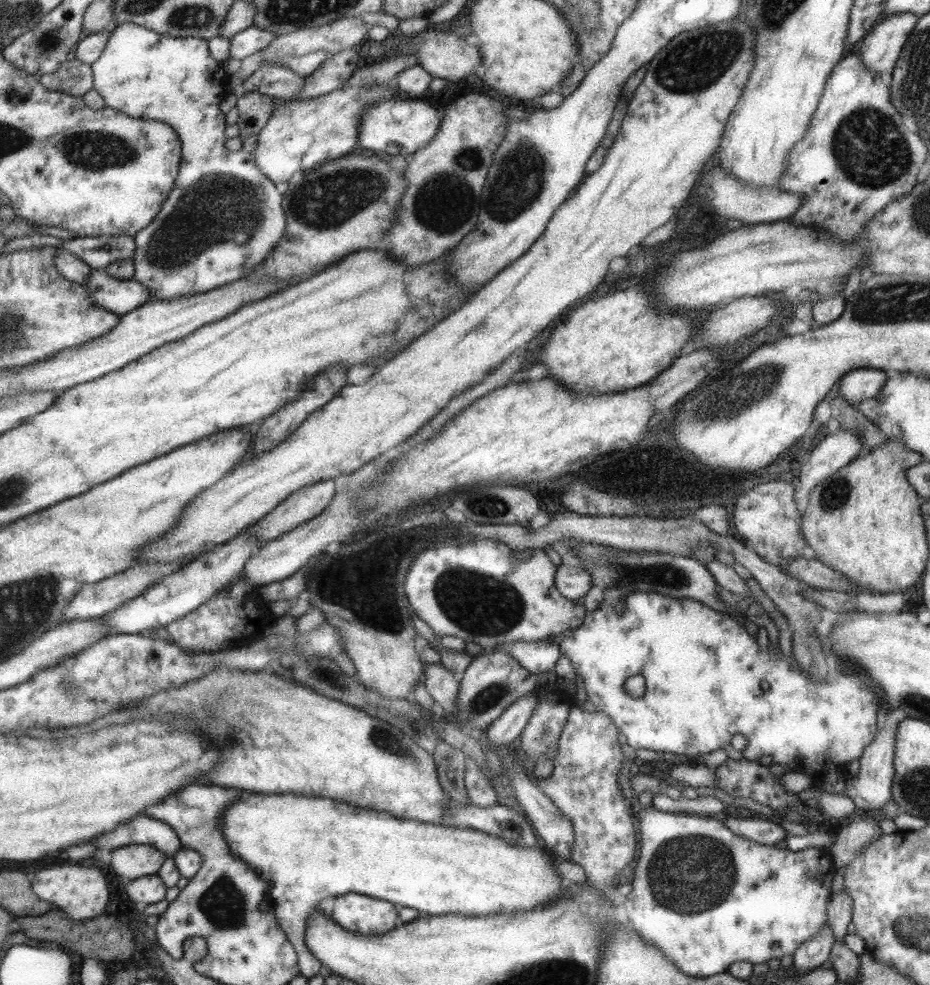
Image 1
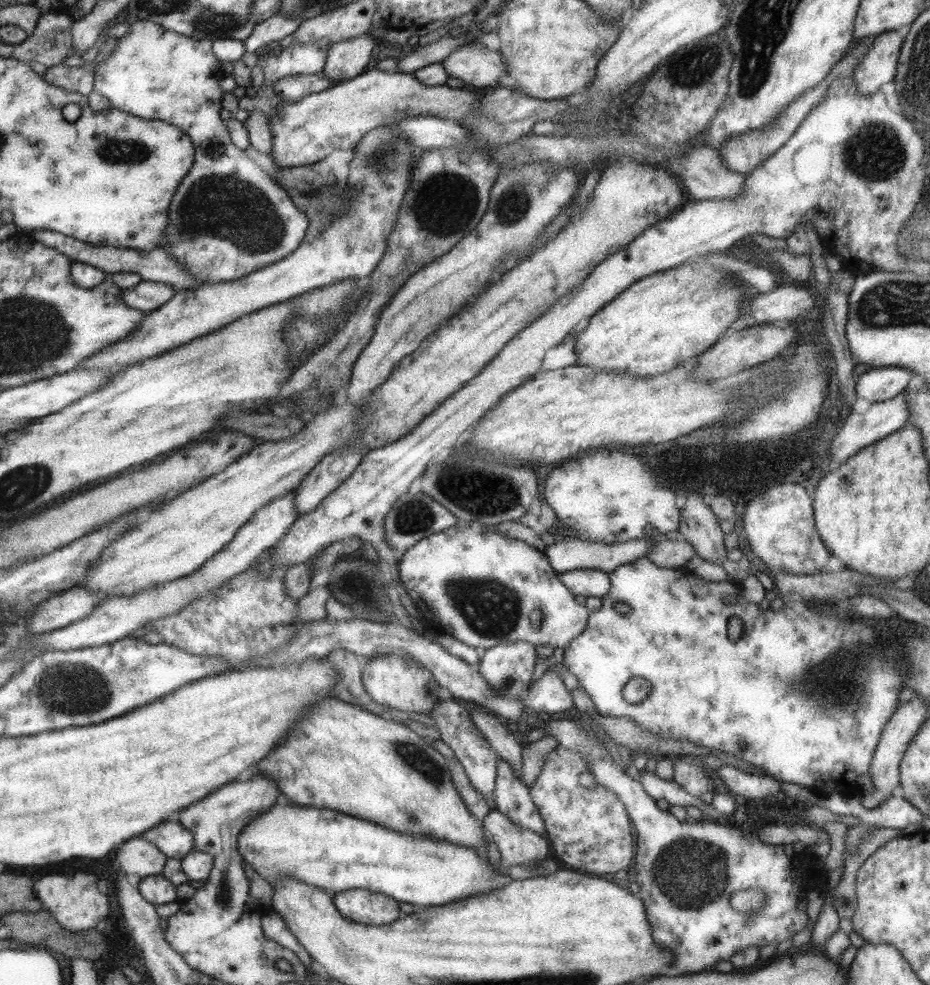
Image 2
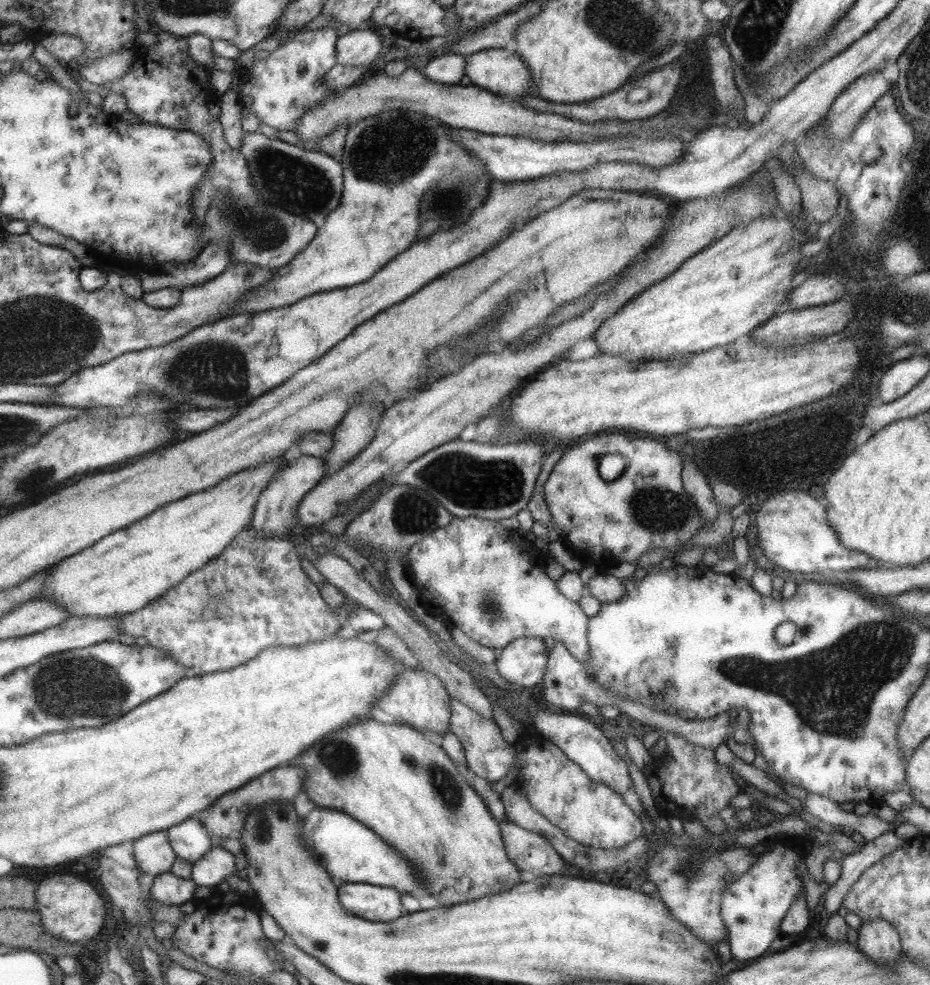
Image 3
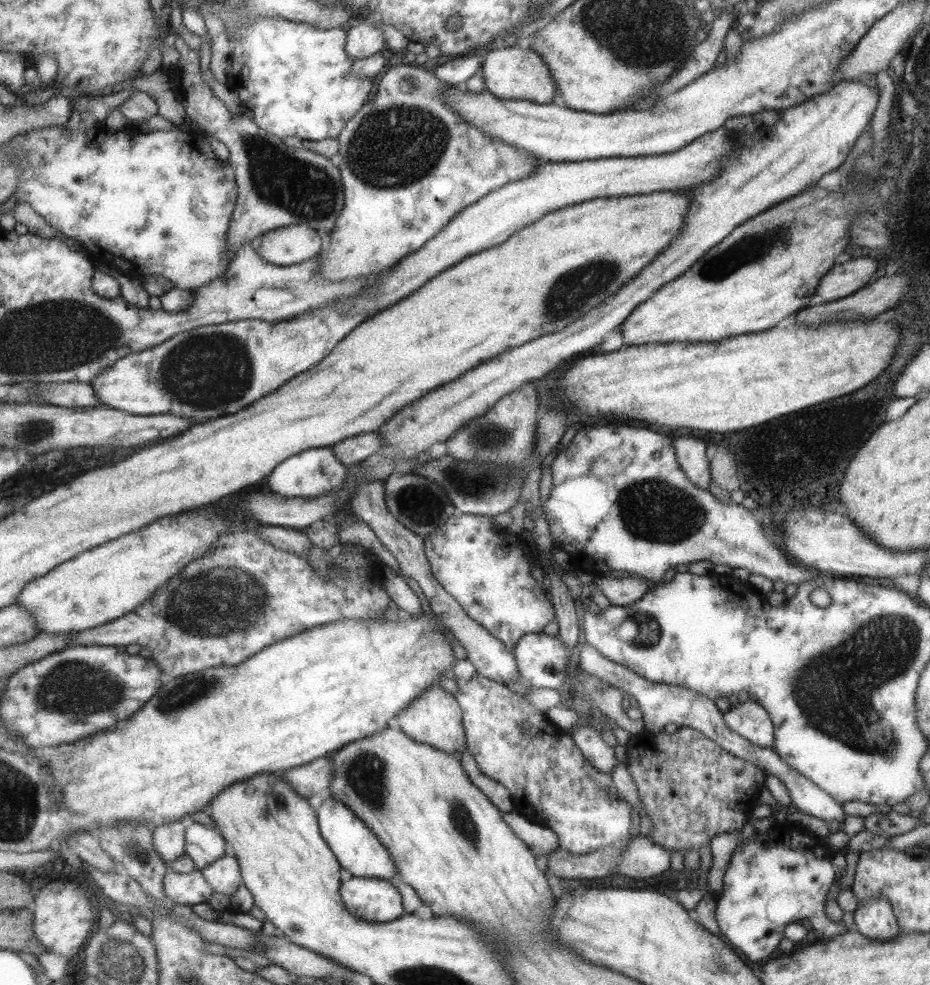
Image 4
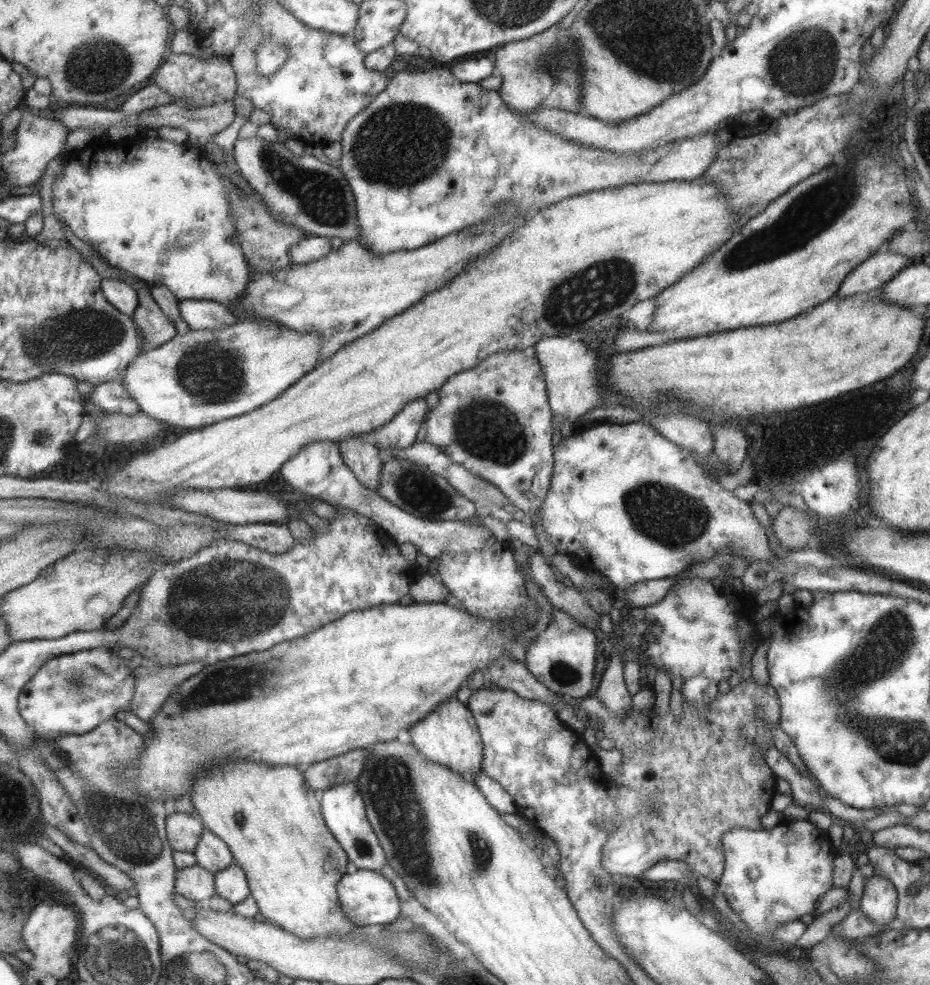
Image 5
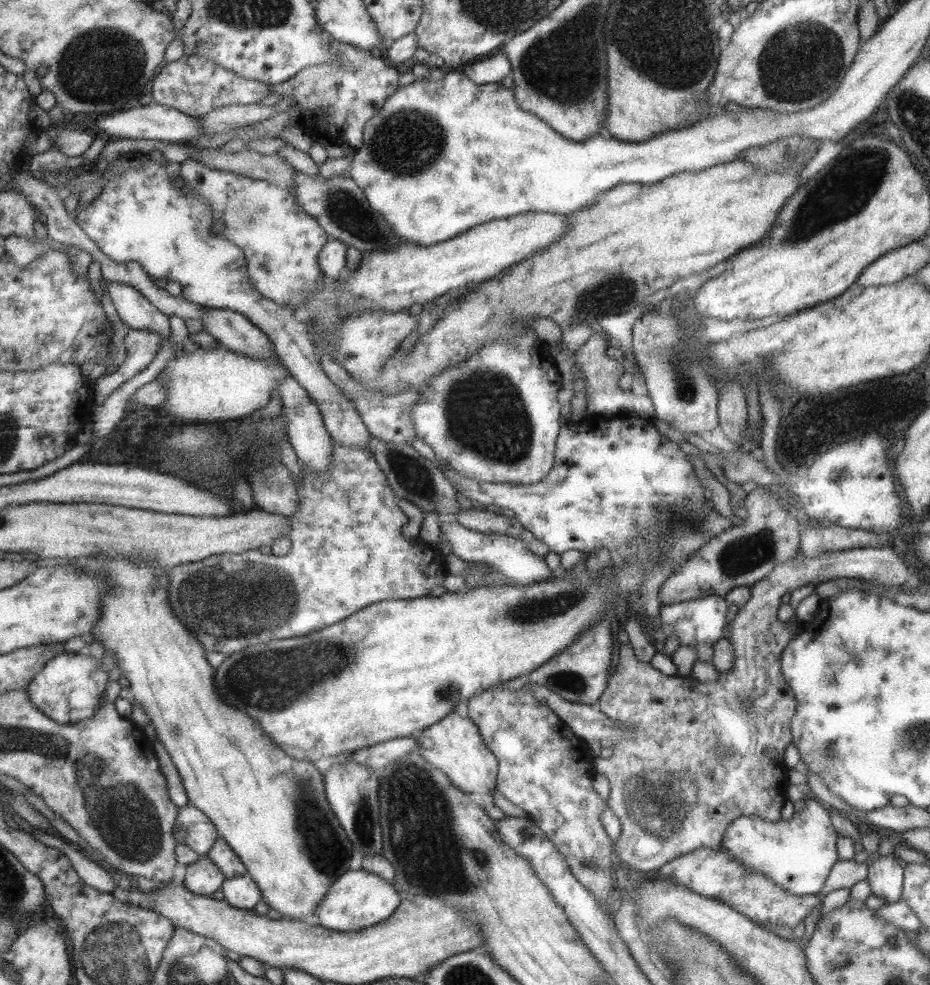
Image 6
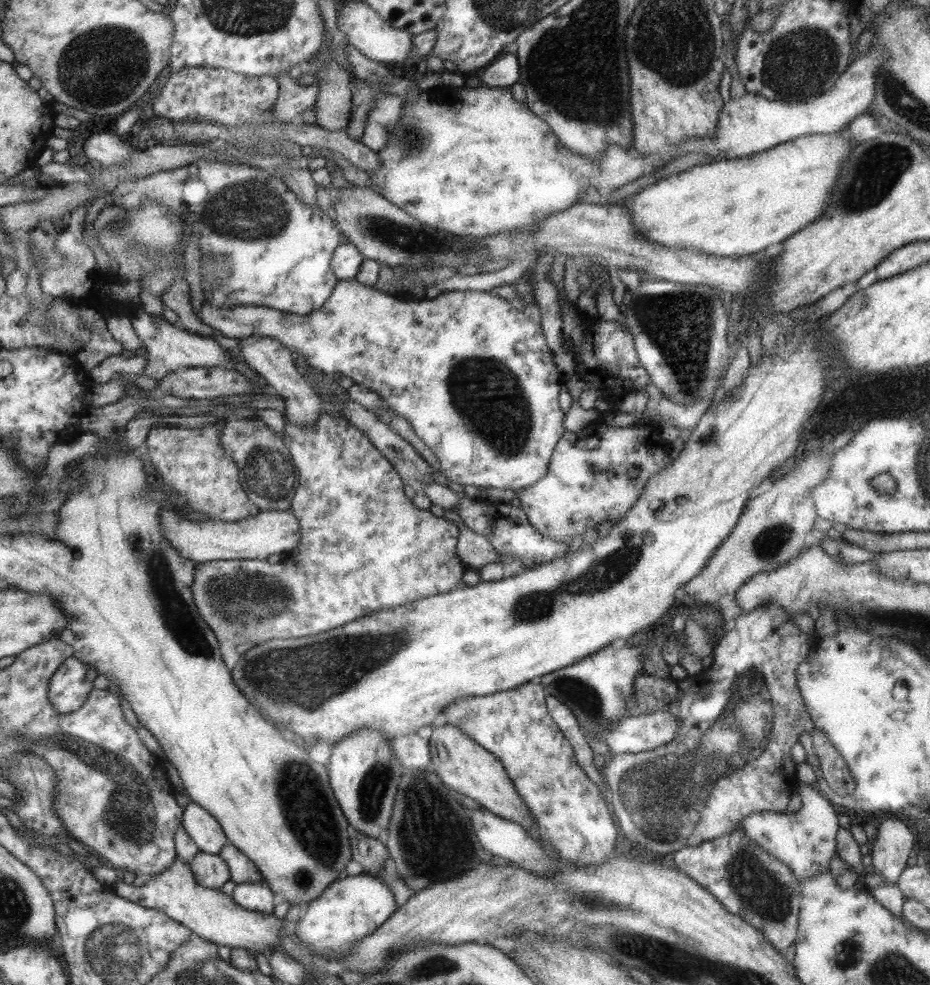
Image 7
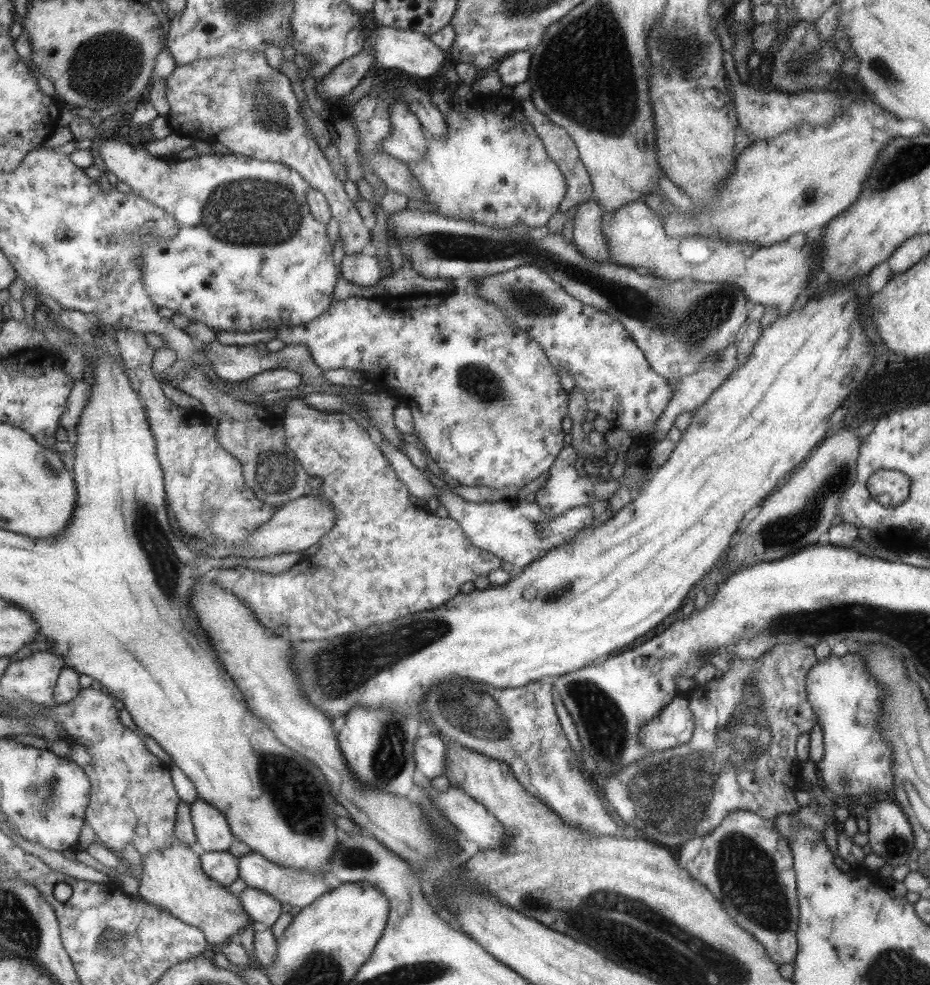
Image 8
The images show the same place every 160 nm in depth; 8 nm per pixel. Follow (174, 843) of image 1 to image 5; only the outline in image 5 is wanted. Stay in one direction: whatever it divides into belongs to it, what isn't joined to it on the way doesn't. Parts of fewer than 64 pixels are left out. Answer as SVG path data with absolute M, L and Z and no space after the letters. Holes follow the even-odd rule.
M203 828L199 838L192 850L197 866L215 874L234 862L228 846L216 834Z

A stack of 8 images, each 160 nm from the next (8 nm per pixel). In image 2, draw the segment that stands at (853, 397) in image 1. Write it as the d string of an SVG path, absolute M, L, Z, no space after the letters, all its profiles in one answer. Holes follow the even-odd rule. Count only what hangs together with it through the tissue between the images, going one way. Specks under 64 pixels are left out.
M877 366L863 372L855 382L857 398L868 403L882 402L903 392L913 372L898 366Z

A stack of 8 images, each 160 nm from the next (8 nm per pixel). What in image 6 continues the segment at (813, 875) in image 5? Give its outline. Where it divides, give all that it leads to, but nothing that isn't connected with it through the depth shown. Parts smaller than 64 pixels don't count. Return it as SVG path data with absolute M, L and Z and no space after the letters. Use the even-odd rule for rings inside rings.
M810 796L801 811L794 812L790 820L779 819L777 822L767 822L763 818L740 816L734 818L725 829L720 846L735 858L742 868L757 872L765 877L773 885L784 890L787 894L795 896L816 895L823 888L829 871L835 861L839 860L836 853L836 838L831 821L829 820L829 809Z

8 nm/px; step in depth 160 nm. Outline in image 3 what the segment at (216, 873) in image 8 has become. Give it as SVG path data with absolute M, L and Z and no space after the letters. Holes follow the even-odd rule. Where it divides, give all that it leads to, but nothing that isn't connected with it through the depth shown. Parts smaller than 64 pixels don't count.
M170 872L158 874L153 878L149 888L150 898L166 905L177 905L194 900L193 889L195 883L191 880L177 878Z

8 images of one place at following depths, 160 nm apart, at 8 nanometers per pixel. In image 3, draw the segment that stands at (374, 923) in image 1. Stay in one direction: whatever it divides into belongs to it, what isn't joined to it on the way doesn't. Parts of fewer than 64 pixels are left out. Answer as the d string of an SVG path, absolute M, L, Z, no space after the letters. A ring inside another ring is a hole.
M343 883L337 889L339 904L363 920L392 921L403 914L401 894L394 888L362 883Z

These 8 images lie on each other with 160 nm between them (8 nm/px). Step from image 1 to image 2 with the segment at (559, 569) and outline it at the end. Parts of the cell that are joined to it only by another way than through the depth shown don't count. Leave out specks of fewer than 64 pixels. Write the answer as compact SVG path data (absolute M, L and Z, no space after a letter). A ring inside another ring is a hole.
M575 569L558 573L558 579L573 594L581 594L586 598L603 598L608 592L610 582L608 573L597 569Z

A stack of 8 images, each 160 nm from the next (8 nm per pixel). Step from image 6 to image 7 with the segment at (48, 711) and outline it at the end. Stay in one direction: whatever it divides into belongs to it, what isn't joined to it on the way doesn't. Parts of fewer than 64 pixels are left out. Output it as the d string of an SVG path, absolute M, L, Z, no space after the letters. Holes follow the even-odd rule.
M73 656L63 660L47 683L48 703L59 714L69 714L81 708L93 689L93 683L85 680L85 663Z

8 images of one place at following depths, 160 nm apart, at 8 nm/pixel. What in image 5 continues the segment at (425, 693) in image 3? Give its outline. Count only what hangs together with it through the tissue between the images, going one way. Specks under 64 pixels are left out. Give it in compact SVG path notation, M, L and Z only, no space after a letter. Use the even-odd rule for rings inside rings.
M456 698L446 700L443 704L436 706L436 709L406 729L411 737L411 745L430 761L450 768L467 780L471 780L474 774L480 771L481 753L483 752L481 735L479 735L471 711L466 704L457 701Z

